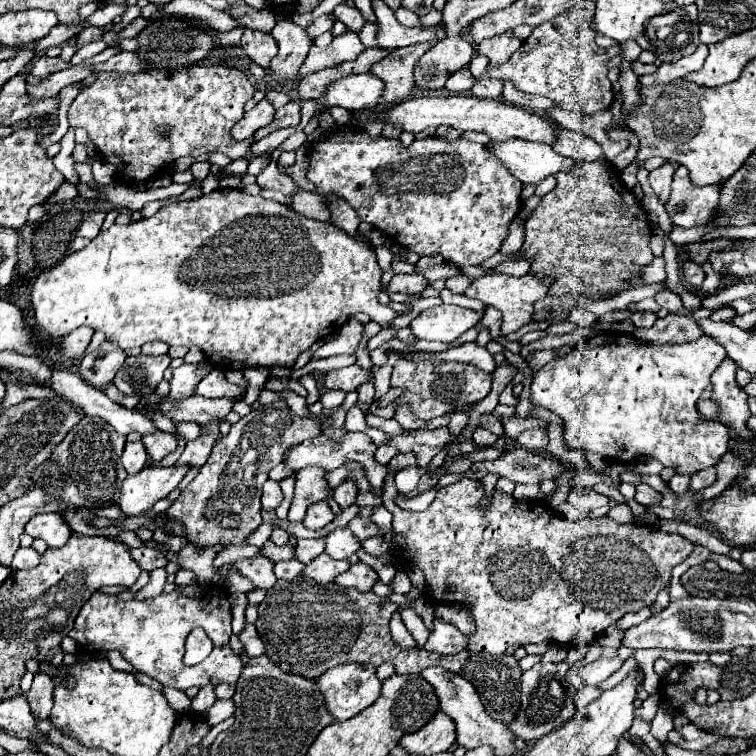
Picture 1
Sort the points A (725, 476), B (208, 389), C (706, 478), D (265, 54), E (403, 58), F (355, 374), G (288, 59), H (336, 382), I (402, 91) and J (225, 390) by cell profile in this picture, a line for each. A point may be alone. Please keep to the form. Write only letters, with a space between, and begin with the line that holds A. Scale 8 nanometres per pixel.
A
B J
C
D
E I
F H
G

